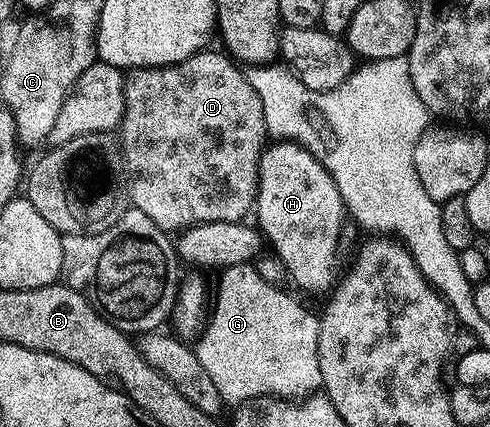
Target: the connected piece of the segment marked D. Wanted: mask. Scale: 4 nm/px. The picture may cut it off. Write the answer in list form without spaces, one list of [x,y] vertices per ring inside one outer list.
[[[213,50],[196,51],[191,57],[178,63],[171,63],[166,67],[134,67],[123,79],[125,108],[119,128],[119,146],[121,156],[125,158],[129,202],[143,213],[147,213],[147,217],[151,217],[151,221],[155,221],[155,225],[159,225],[166,233],[180,233],[190,227],[196,227],[199,223],[240,223],[246,218],[244,215],[248,211],[250,214],[255,207],[259,178],[257,170],[261,164],[261,153],[267,146],[263,104],[259,101],[259,93],[255,93],[255,89],[247,81],[245,71],[228,54]]]

